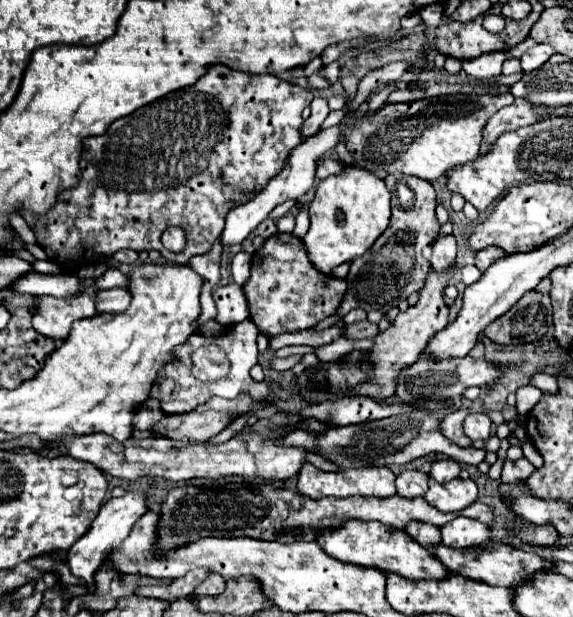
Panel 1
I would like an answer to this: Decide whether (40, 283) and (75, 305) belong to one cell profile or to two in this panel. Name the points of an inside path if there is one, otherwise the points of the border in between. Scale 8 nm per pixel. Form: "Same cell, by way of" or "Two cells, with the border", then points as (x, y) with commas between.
Two cells, with the border (35, 297), (50, 295), (58, 298), (68, 299), (70, 296), (75, 296), (76, 294), (79, 294), (81, 292), (82, 285), (79, 283), (79, 280)

